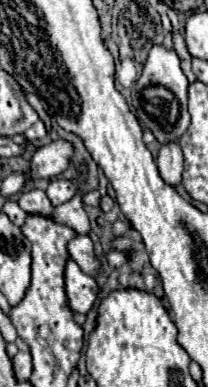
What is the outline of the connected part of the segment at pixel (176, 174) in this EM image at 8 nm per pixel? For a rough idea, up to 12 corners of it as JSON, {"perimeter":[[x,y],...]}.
{"perimeter":[[166,143],[158,153],[162,179],[176,187],[182,181],[182,149]]}

